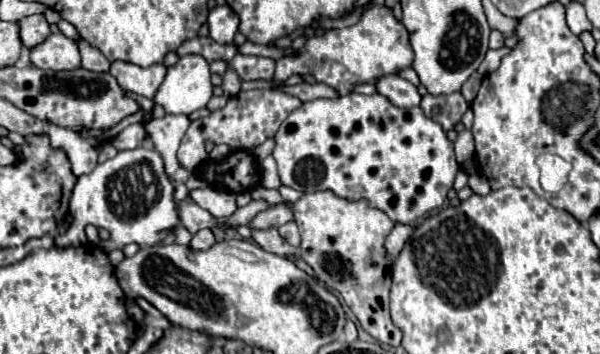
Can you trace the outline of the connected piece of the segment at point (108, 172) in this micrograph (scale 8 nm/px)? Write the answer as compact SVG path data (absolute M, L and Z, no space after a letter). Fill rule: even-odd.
M142 145L130 151L118 151L116 157L98 163L92 173L78 177L70 197L70 213L74 215L74 223L64 235L58 235L54 243L58 247L84 245L84 227L92 223L94 227L104 227L110 231L112 249L122 249L128 243L152 247L164 241L168 233L180 223L172 193L174 185L166 177L162 157L154 149Z

